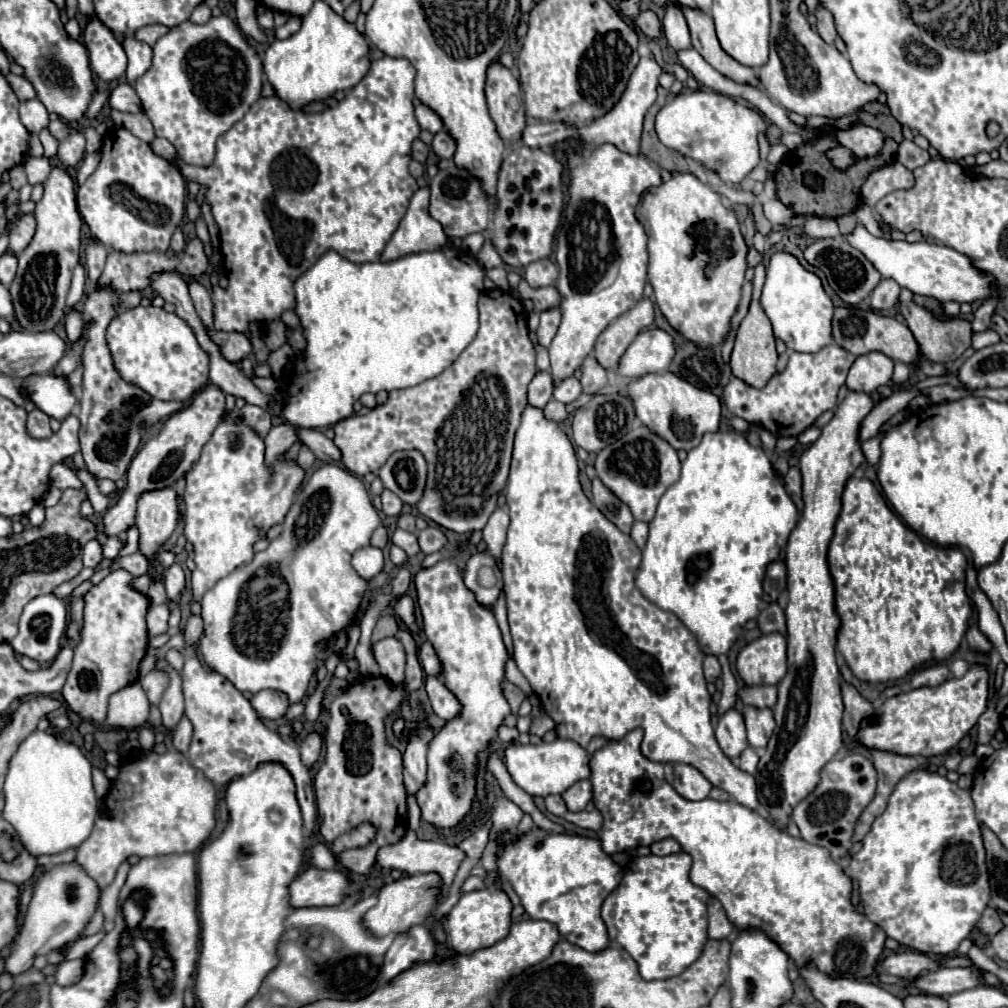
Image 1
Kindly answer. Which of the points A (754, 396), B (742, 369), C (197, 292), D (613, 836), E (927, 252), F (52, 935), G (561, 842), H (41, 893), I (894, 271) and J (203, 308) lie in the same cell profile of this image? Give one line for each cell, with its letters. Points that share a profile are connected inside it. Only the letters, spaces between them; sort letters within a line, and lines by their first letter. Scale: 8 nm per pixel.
A
B
C J
D
E I
F H
G

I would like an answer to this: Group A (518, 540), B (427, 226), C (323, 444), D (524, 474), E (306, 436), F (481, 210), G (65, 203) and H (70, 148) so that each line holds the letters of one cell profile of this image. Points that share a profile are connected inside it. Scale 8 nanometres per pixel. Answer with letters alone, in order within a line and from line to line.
A D
B
C E
F
G
H

